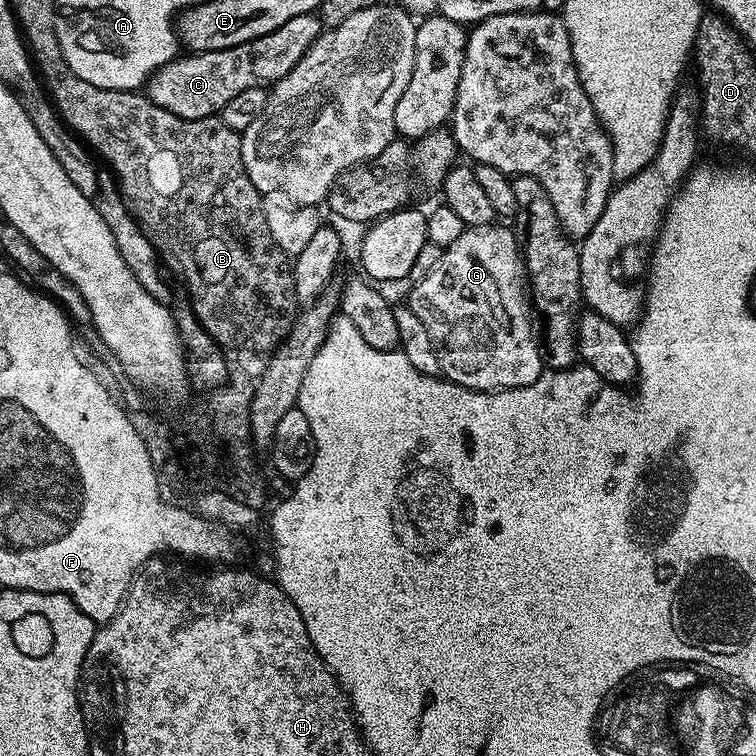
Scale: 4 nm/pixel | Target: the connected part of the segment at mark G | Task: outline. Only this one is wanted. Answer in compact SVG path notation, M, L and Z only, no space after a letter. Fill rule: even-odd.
M503 223L484 224L481 228L465 227L462 238L443 249L438 264L421 281L411 285L412 293L406 297L408 307L418 314L422 326L426 326L426 334L430 334L443 379L485 394L502 388L525 388L545 371L542 348L534 335L534 316L526 295L522 244L517 233L515 236L500 224Z

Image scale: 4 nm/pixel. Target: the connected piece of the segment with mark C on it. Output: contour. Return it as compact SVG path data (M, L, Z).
M307 12L298 14L298 18L290 18L290 22L278 26L278 30L270 30L270 34L262 34L262 38L254 38L226 50L177 55L151 76L146 85L146 95L158 106L170 110L170 114L178 114L178 118L215 116L223 113L226 102L230 102L230 98L238 98L242 90L268 88L290 74L321 31L319 15Z

